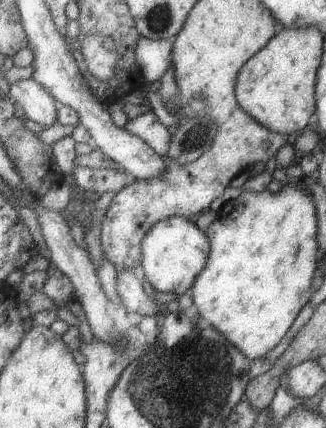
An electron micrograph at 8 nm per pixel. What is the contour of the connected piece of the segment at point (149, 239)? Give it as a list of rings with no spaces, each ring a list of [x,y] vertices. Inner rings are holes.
[[[171,216],[167,219],[158,221],[145,234],[142,239],[142,270],[141,276],[147,281],[157,292],[173,293],[179,297],[191,289],[197,276],[203,271],[209,259],[210,241],[207,234],[195,224],[195,219],[189,219],[183,216]]]

